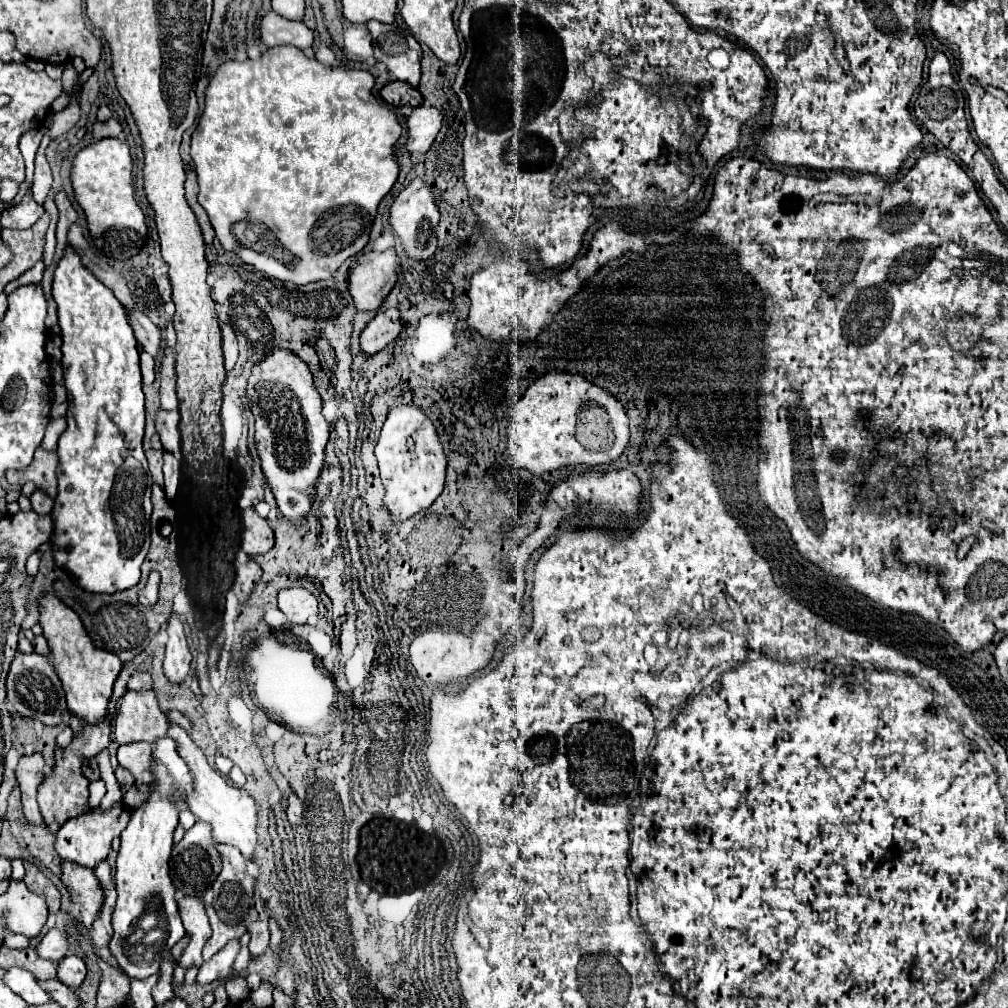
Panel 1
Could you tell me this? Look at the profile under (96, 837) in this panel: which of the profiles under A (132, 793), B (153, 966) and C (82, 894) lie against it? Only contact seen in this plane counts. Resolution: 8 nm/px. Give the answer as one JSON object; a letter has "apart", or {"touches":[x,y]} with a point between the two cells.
{"A":{"touches":[127,806]},"B":{"touches":[126,825]},"C":{"touches":[77,863]}}

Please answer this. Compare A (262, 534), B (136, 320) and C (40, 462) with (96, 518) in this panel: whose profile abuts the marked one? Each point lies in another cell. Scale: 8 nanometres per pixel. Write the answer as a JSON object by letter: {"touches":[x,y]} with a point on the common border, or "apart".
{"A":"apart","B":{"touches":[131,327]},"C":{"touches":[55,475]}}

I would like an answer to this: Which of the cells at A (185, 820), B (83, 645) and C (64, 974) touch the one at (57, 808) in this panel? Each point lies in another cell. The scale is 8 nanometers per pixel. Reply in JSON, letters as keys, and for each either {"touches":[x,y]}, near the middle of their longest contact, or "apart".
{"A":"apart","B":{"touches":[107,706]},"C":"apart"}

